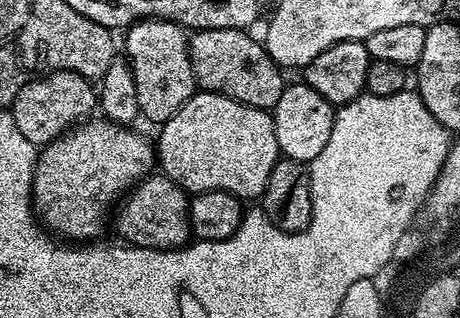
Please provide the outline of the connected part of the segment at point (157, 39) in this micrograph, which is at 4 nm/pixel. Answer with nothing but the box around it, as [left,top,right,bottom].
[124,19,196,125]

